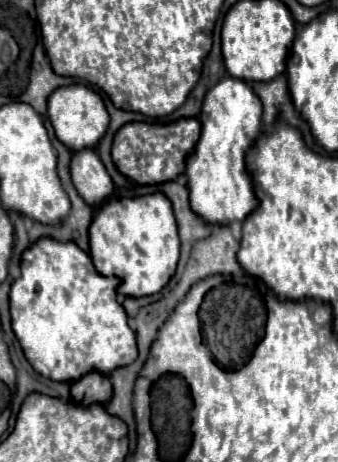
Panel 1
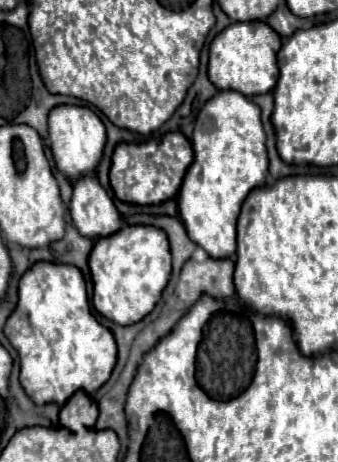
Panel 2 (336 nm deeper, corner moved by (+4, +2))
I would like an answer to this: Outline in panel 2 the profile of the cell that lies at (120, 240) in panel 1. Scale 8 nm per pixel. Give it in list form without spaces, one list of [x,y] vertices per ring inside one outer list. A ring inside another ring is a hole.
[[[125,226],[113,238],[97,238],[89,254],[93,306],[105,318],[127,326],[153,310],[171,276],[169,240],[157,226]]]

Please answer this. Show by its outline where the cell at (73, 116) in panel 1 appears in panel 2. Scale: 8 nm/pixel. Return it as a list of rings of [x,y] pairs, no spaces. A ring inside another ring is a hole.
[[[61,104],[49,112],[49,144],[57,164],[57,170],[69,176],[71,180],[81,174],[95,172],[105,146],[105,126],[101,118],[87,106]]]

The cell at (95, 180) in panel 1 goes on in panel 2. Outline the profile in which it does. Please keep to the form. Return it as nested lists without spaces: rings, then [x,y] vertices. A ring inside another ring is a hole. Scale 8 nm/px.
[[[85,174],[73,182],[69,212],[75,228],[87,238],[111,236],[121,228],[121,216],[95,174]]]

